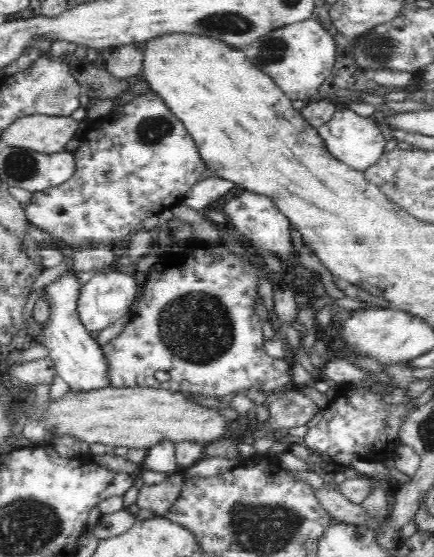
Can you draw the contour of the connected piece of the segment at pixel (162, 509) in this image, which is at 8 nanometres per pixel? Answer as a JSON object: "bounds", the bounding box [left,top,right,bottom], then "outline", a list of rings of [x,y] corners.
{"bounds":[137,472,185,515],"outline":[[[183,472],[168,474],[161,483],[144,484],[137,494],[140,509],[152,510],[156,515],[165,515],[180,497],[185,484]]]}

